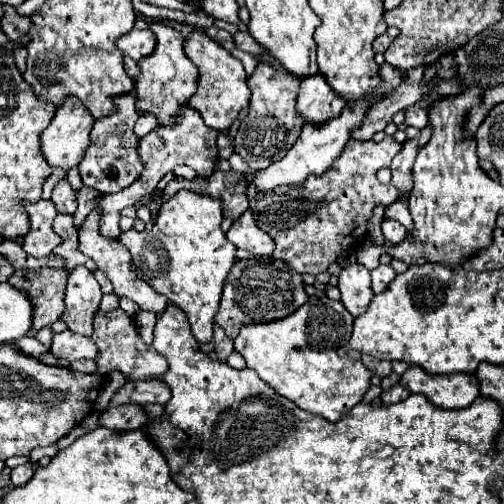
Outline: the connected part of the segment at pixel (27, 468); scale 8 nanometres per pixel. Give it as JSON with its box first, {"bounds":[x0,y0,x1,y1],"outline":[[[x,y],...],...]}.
{"bounds":[10,465,34,487],"outline":[[[20,465],[16,469],[12,469],[10,473],[10,481],[12,481],[12,487],[22,487],[26,485],[34,475],[34,467],[32,465]]]}

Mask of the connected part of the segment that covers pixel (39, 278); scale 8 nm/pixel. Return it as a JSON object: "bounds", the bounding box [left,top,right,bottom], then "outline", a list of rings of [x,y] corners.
{"bounds":[8,267,68,335],"outline":[[[42,267],[38,271],[18,269],[8,279],[12,287],[28,291],[32,303],[36,305],[36,319],[32,325],[32,335],[44,325],[52,325],[64,313],[64,289],[66,289],[68,271]]]}

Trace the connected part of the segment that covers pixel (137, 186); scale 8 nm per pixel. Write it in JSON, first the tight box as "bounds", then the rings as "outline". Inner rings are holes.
{"bounds":[98,103,218,237],"outline":[[[186,103],[180,105],[180,113],[170,119],[170,125],[158,125],[146,137],[142,137],[140,139],[140,159],[144,159],[144,175],[140,175],[140,179],[132,183],[132,187],[126,187],[124,191],[118,191],[116,195],[102,195],[98,201],[98,207],[104,213],[104,219],[100,223],[102,235],[118,237],[120,235],[120,227],[118,227],[120,211],[128,205],[138,203],[142,197],[150,195],[156,189],[158,181],[174,167],[188,165],[198,173],[198,177],[208,177],[214,171],[214,165],[218,161],[216,139],[218,139],[216,129],[206,127],[200,113]]]}

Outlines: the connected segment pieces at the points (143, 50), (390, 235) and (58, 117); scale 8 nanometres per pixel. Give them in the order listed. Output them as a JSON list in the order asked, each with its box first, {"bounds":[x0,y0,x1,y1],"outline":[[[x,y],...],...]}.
[{"bounds":[116,29,156,61],"outline":[[[132,29],[128,35],[124,35],[124,37],[120,37],[116,41],[116,47],[124,55],[132,57],[134,61],[150,55],[152,49],[154,49],[154,45],[156,45],[156,37],[154,37],[154,33],[150,29],[144,29],[144,31]]]},{"bounds":[382,219,406,243],"outline":[[[384,219],[384,223],[382,223],[382,233],[384,233],[386,241],[390,241],[390,243],[400,243],[400,241],[406,239],[404,227],[402,227],[400,223],[392,221],[392,219]]]},{"bounds":[42,95,94,167],"outline":[[[68,95],[42,133],[42,151],[52,167],[76,167],[88,149],[94,119],[76,95]]]}]

